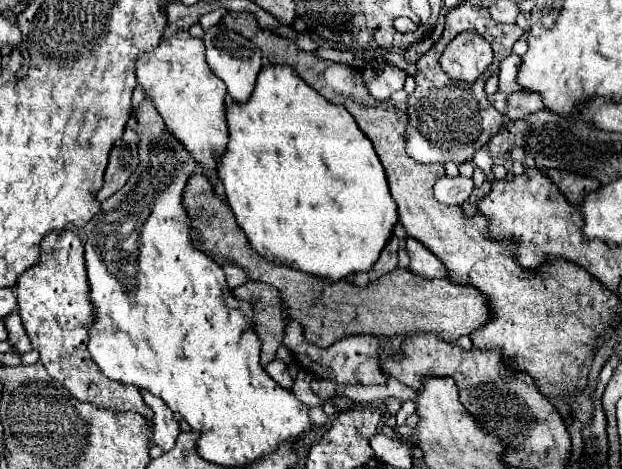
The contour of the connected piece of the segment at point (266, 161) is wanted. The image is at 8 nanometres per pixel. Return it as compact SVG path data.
M266 65L262 67L254 93L250 97L248 103L230 103L226 109L226 119L228 119L228 131L230 131L230 141L228 141L228 151L222 155L224 159L220 159L220 167L218 167L218 177L222 179L224 187L226 187L226 199L230 209L236 215L238 225L242 227L242 231L246 233L250 247L260 253L264 259L268 259L270 263L276 261L280 265L292 267L292 269L300 269L304 273L310 275L320 275L324 279L332 279L332 281L340 281L342 277L360 273L360 271L368 271L380 251L386 247L388 239L392 237L392 229L398 223L398 211L396 211L396 203L388 191L388 183L386 183L386 173L382 163L378 161L378 155L374 153L372 143L366 139L364 133L358 131L356 121L352 119L352 115L340 107L334 105L330 101L326 101L322 95L318 95L312 87L308 87L298 75L296 71L292 71L292 67L288 65Z

